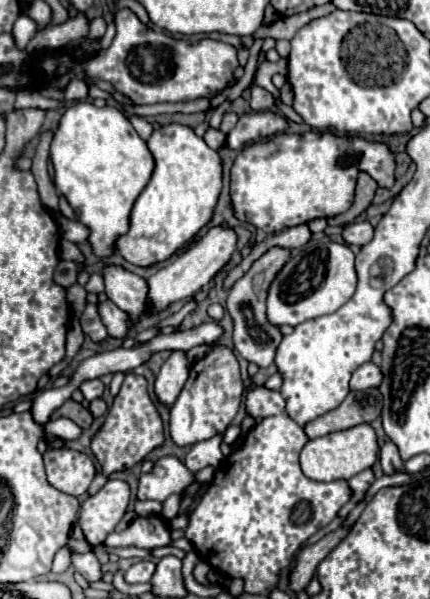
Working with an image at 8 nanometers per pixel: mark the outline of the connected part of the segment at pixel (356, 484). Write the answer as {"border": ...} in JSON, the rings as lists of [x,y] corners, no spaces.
{"border":[[[369,468],[369,470],[363,470],[363,472],[359,472],[359,474],[355,474],[355,476],[349,480],[349,486],[351,486],[351,490],[353,490],[355,494],[353,494],[351,502],[341,508],[341,512],[339,512],[341,518],[345,518],[345,516],[357,506],[357,502],[363,498],[363,494],[367,492],[367,488],[369,488],[373,482],[375,482],[375,474],[373,474],[371,468]]]}

